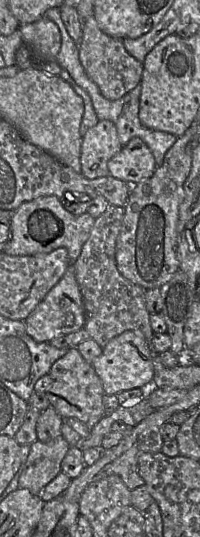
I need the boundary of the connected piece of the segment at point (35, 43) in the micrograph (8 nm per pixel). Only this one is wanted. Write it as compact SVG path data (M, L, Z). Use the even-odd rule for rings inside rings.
M44 17L19 26L23 44L40 61L55 61L61 49L61 34L57 25Z

